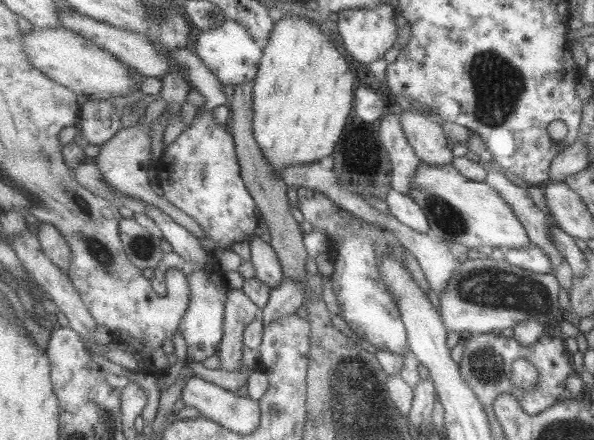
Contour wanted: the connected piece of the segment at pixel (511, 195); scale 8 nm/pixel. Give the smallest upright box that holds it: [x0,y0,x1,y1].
[487,166,563,274]

